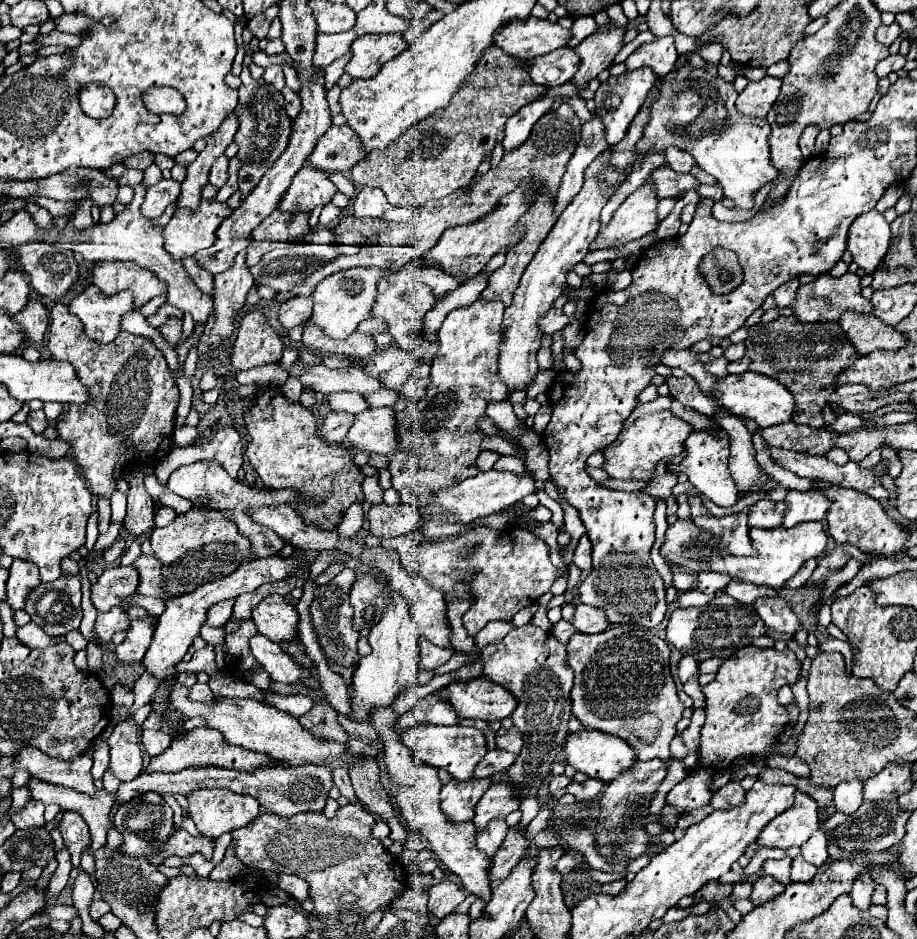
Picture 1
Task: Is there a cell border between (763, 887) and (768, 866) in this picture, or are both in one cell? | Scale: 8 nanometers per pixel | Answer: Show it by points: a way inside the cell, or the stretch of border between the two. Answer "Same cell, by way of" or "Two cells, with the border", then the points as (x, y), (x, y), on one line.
Two cells, with the border (765, 875), (773, 876), (775, 879), (777, 879), (778, 882), (784, 883), (786, 886)

